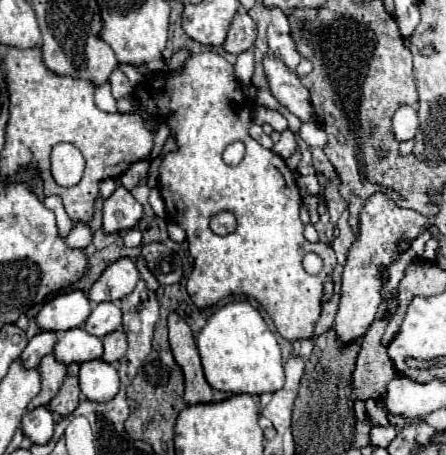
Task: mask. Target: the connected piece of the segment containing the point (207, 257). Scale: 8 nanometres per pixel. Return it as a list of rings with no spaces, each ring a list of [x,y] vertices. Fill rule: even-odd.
[[[204,51],[204,53],[192,55],[184,63],[180,73],[168,73],[168,75],[150,77],[142,81],[134,89],[132,95],[138,97],[140,107],[146,109],[148,115],[154,117],[156,121],[162,121],[162,117],[168,115],[166,125],[176,135],[178,149],[168,153],[162,159],[160,175],[158,175],[158,189],[168,209],[168,215],[172,217],[172,221],[184,227],[188,235],[190,255],[194,257],[194,269],[188,277],[186,287],[188,287],[192,301],[200,309],[206,309],[230,295],[254,297],[268,311],[274,325],[278,327],[278,333],[284,339],[294,341],[294,339],[312,337],[314,325],[320,317],[322,283],[324,283],[324,277],[330,271],[334,271],[336,255],[330,245],[324,245],[324,243],[312,245],[304,239],[304,225],[298,217],[300,207],[302,207],[302,197],[294,181],[294,175],[286,167],[282,157],[262,147],[248,135],[248,125],[252,123],[252,101],[244,97],[242,87],[232,73],[232,65],[222,55]],[[234,141],[242,141],[246,145],[246,153],[244,153],[244,159],[236,167],[228,167],[222,161],[222,153]],[[220,211],[234,213],[236,223],[238,223],[236,231],[224,237],[212,233],[208,227],[210,217],[214,217]],[[306,253],[316,253],[322,257],[324,267],[318,275],[310,275],[304,271],[302,259]]]

